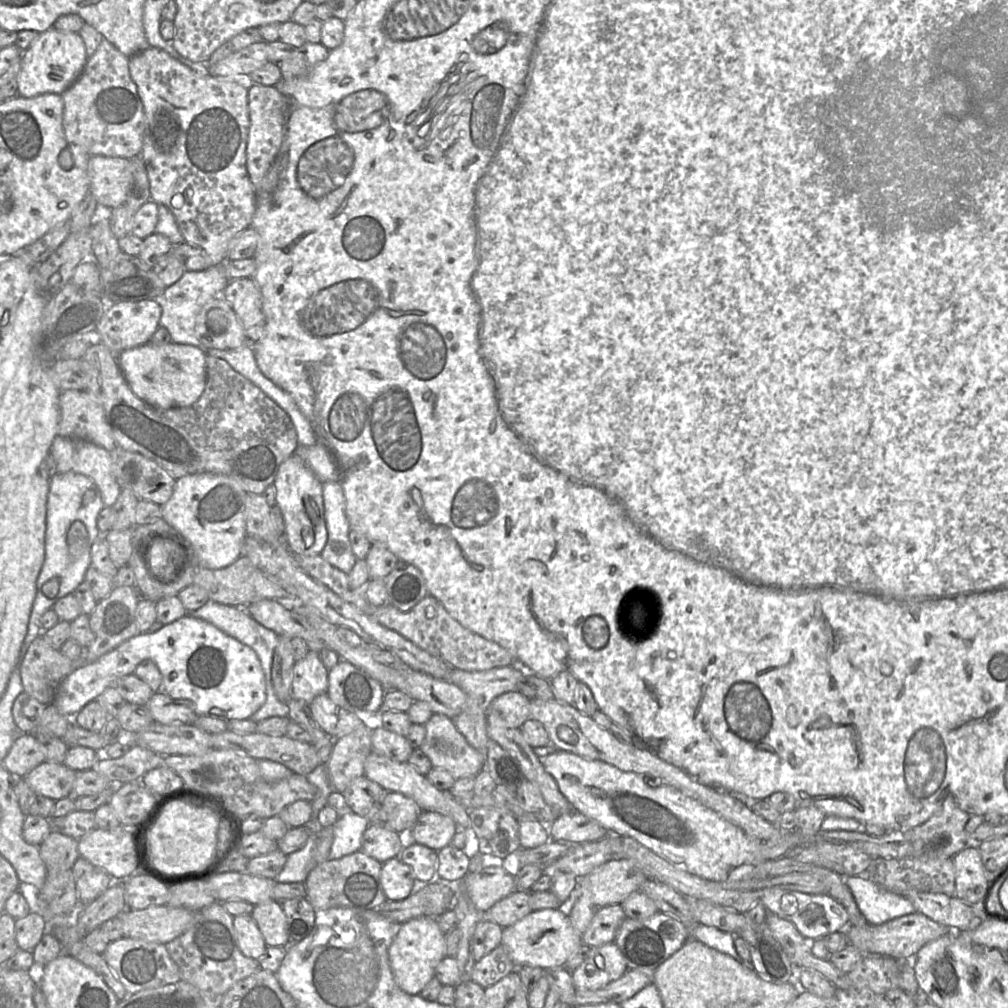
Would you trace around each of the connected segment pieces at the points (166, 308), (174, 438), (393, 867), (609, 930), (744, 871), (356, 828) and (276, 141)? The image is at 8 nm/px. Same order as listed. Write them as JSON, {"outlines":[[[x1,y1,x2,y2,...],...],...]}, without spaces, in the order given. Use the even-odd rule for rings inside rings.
{"outlines":[[[223,265,212,266,203,271,186,271,176,283,165,288,160,297,152,299,161,305,160,327,169,331,173,343,202,346,196,333,197,317,205,304,221,297,229,282]],[[104,344,90,345,82,359,86,363,88,377,88,388,83,391,87,391,102,405,117,447,155,461,175,480,192,474,220,474,234,479,247,493,262,495,274,483,280,465,299,446,296,429,289,415,223,359,206,356,207,381,198,401,189,407,170,409,152,407,138,398,129,387,116,355]],[[398,857,382,864,381,885,387,901,402,901,417,888,412,869]],[[621,904,598,907,588,928,582,935,583,944,597,947,615,942,619,928,626,918]],[[558,749,551,754,543,757,542,764,545,770,555,779,560,792,568,800,571,807,584,814,585,816,597,821,610,833,617,833,618,835,631,837,643,846,653,851,655,854,661,856,662,858,673,863,674,865,687,870,691,874,700,876,708,880,724,882,746,880,756,877,756,867,761,863,759,856,759,845,762,841,751,838,741,828,726,820,717,812,704,806,697,800,694,800,693,798,684,795,678,789,672,786,657,783,657,781,651,781,647,779,647,777,634,772,622,771,606,762,600,760,588,760,574,753]],[[350,810,343,811,338,821,333,825,334,840,329,859,341,859,344,856,361,851,362,836,369,825,366,817]],[[254,83,248,89,250,128,246,150,246,165,255,192,261,188,261,184,271,168,284,139,284,103,285,97,275,86]]]}

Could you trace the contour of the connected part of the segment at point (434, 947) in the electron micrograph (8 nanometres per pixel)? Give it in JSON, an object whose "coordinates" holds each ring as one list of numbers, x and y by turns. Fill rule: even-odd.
{"coordinates":[[418,917,402,923,388,955,397,985,408,994,419,994,435,977,436,967,447,956,445,934,440,930,436,917]]}

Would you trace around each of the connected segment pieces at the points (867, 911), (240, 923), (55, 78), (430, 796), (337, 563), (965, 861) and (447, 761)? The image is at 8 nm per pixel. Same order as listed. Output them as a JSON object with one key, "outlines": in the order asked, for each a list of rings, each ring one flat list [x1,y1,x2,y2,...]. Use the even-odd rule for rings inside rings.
{"outlines":[[[864,875,844,878,865,921,871,925,916,913,908,898,880,887]],[[250,914,236,915,233,917,233,926,240,951,258,961,265,953,267,944,255,920]],[[55,28,39,33,32,44,23,51,18,75,18,95,25,98,44,93,61,95,80,76,88,58,79,33]],[[372,752,365,761,364,776,379,784,387,792,398,792,413,799,423,811,433,811,451,817,459,829,470,827,469,809,449,791,435,788,426,776,420,774,408,762,393,761]],[[339,481,323,483,323,499,327,542,321,556,332,566,348,574,357,558,350,545,350,525,346,515,346,501]],[[970,844,954,857,955,896,971,905,978,905,990,888,980,851]],[[434,713,424,725,425,738,419,747,434,768,448,771,457,780,475,777,485,767,485,755,473,748,453,720]]]}

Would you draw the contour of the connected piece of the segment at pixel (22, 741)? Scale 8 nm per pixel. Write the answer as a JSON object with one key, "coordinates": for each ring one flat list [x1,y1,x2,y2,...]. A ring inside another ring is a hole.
{"coordinates":[[19,733,2,766,16,778,22,778,46,761,44,748,33,733]]}

